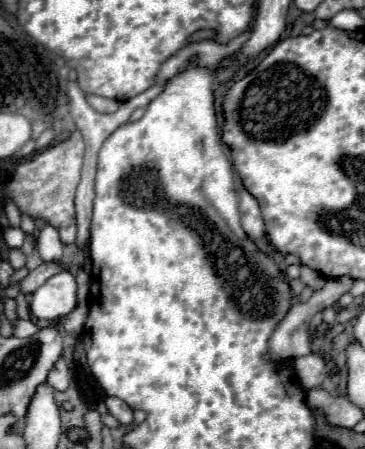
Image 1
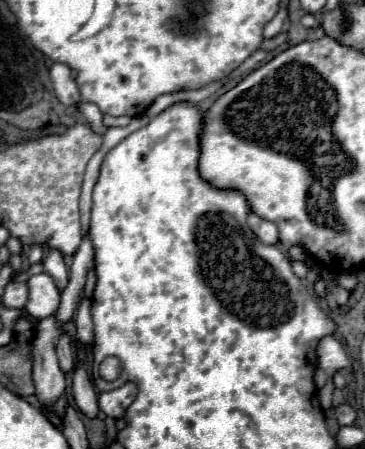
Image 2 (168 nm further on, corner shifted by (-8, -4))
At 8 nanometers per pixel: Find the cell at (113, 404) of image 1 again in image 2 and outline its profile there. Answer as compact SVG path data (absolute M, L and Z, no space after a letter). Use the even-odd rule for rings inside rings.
M128 381L128 383L124 383L122 387L118 387L118 389L114 389L114 391L100 393L100 395L98 395L98 407L100 407L100 411L104 411L108 417L118 419L118 417L124 415L124 411L128 409L128 405L134 401L136 393L138 393L138 387L136 387L132 381Z

